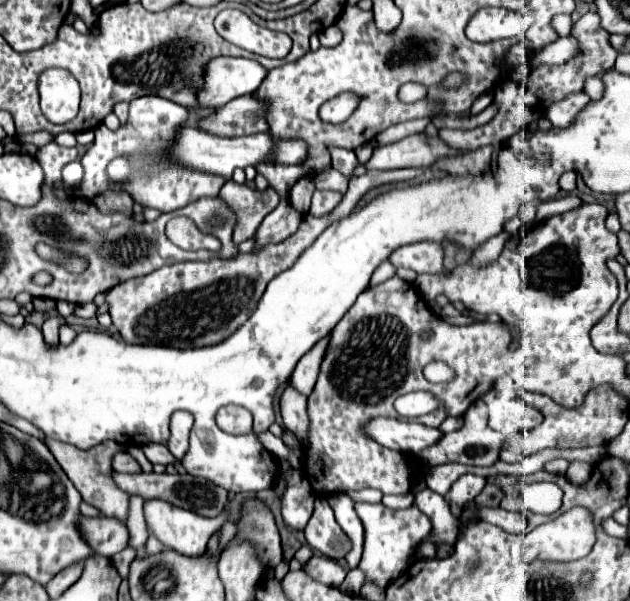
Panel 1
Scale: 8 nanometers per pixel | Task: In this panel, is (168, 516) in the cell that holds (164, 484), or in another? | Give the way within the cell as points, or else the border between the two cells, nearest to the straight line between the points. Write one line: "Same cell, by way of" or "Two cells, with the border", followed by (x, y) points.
Two cells, with the border (145, 500), (159, 499), (204, 517), (217, 517), (224, 512)

